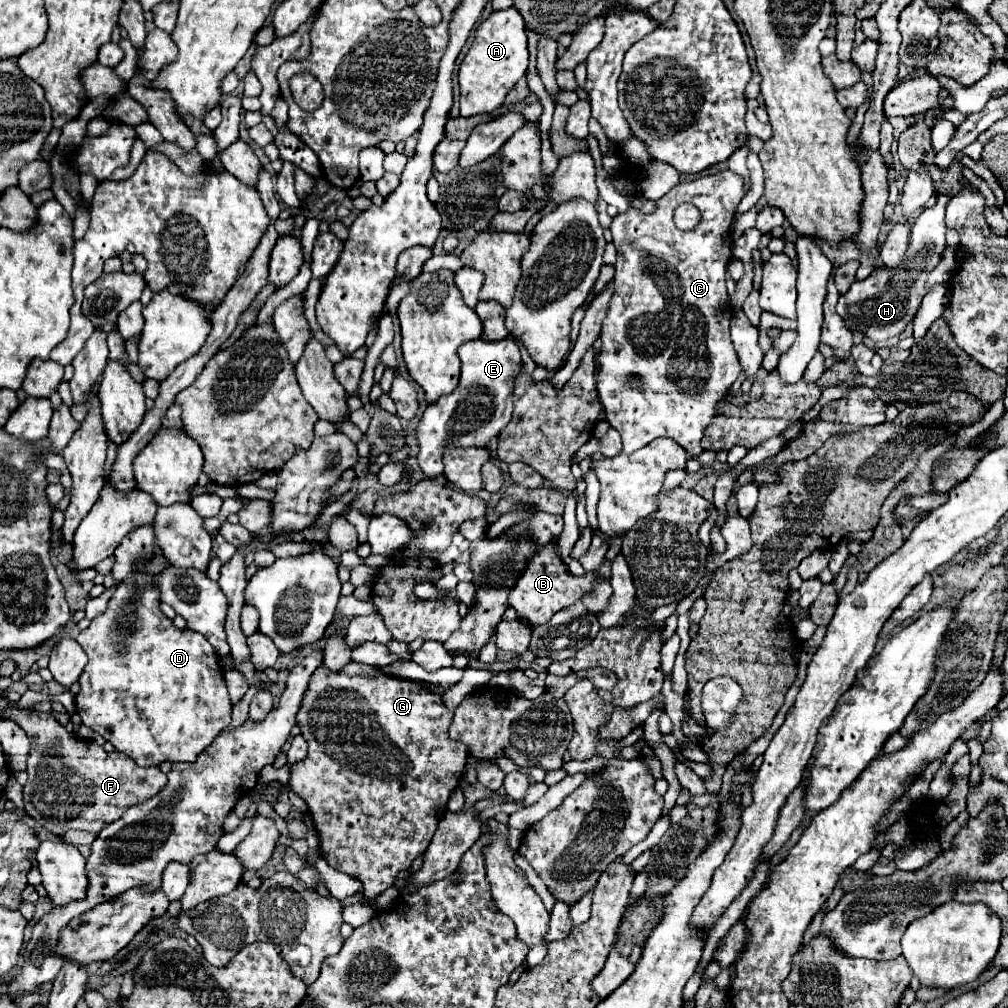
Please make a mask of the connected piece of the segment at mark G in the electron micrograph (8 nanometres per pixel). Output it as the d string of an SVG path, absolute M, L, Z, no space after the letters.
M351 660L343 670L339 672L331 672L325 664L321 664L311 680L309 680L309 688L303 696L301 708L297 712L297 726L301 728L301 736L307 740L309 750L307 750L307 758L301 762L291 764L291 778L289 778L289 788L293 792L297 792L309 806L309 814L313 816L315 822L315 830L319 832L319 840L321 840L321 854L327 858L329 866L333 866L339 872L345 872L353 878L357 878L363 884L363 894L373 900L377 894L381 894L383 890L387 890L389 886L395 884L397 876L401 872L407 872L409 866L413 864L413 860L423 854L435 834L437 822L445 816L447 812L447 800L449 794L459 786L459 780L463 776L463 770L467 766L467 758L469 758L469 748L463 742L451 740L447 736L447 728L453 720L453 710L445 706L443 698L439 694L429 692L427 688L423 688L421 684L415 684L411 680L403 680L403 678L395 678L395 676L387 676L383 674L379 668L369 666L369 664L361 664Z

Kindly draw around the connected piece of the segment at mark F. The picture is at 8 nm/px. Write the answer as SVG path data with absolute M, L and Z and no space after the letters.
M4 709L2 711L11 720L15 720L31 738L31 752L27 758L27 784L23 786L23 802L29 816L33 816L47 832L59 836L67 830L87 830L97 834L105 824L115 822L123 816L123 812L135 804L145 802L153 794L157 794L163 786L167 776L157 766L141 768L129 756L119 752L107 754L99 744L93 740L75 738L73 732L67 732L63 724L59 724L51 714L39 710Z

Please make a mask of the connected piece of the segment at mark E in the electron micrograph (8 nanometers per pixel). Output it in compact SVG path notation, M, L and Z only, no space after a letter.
M473 340L459 348L461 382L453 394L429 404L417 426L417 462L427 478L443 474L443 454L449 448L485 448L509 424L513 412L513 380L521 370L519 346L511 340Z

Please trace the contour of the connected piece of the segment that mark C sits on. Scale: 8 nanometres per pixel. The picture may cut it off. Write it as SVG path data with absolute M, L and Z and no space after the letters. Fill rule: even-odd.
M723 170L695 182L679 182L673 190L655 200L651 214L629 204L629 210L617 214L611 222L613 244L617 248L615 292L601 330L603 346L597 356L597 390L607 422L623 438L625 454L647 446L655 438L671 438L689 454L697 456L703 450L699 444L701 434L715 414L715 404L727 394L741 372L737 352L729 338L733 308L729 304L725 278L727 264L733 258L731 224L743 196L743 178L731 170ZM681 202L691 202L701 210L701 222L693 232L681 232L673 222L673 210ZM629 374L641 376L641 392L627 392Z

